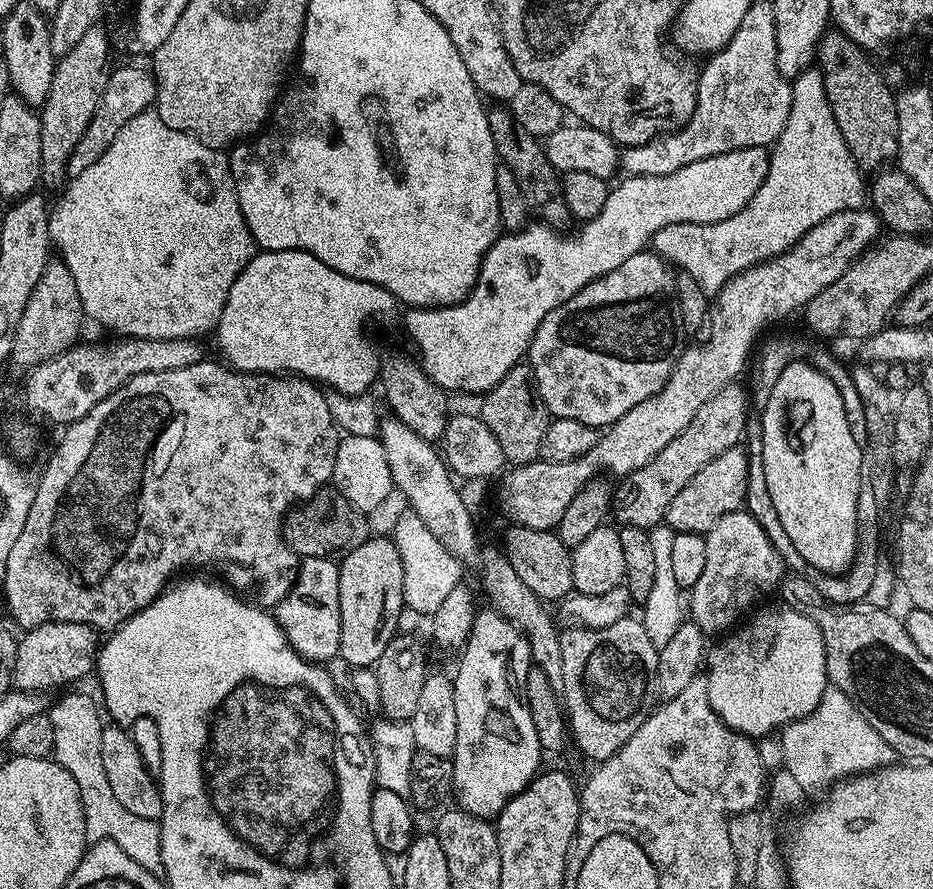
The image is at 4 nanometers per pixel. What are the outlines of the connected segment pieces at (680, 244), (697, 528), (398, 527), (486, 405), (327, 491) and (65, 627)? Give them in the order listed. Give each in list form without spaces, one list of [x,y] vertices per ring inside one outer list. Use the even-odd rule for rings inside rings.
[[[819,66],[806,69],[801,76],[791,81],[791,86],[790,118],[786,118],[782,134],[771,145],[768,173],[762,186],[758,186],[754,198],[750,198],[745,208],[722,222],[670,224],[654,234],[651,247],[656,255],[694,278],[707,294],[720,292],[722,286],[726,286],[726,282],[730,282],[738,273],[769,260],[771,256],[777,256],[787,248],[793,248],[807,232],[814,230],[814,226],[826,218],[865,207],[866,180],[846,146],[846,138],[842,138],[842,130],[838,130],[838,122],[834,122],[834,110],[830,110],[830,102],[826,98],[822,70]]]
[[[740,446],[731,448],[730,450],[722,450],[722,454],[718,454],[718,458],[714,458],[714,462],[706,462],[706,466],[702,466],[702,470],[698,470],[698,474],[694,474],[694,478],[690,478],[690,482],[686,482],[686,486],[682,486],[682,491],[675,496],[674,502],[670,502],[670,510],[668,511],[666,522],[675,532],[707,534],[716,525],[718,518],[722,518],[731,512],[741,511],[745,507],[747,476],[747,451]]]
[[[411,510],[396,520],[390,531],[390,539],[398,546],[398,554],[402,557],[402,590],[404,591],[404,607],[410,613],[421,612],[425,618],[431,617],[438,606],[448,597],[450,590],[462,583],[460,576],[461,561],[451,552]]]
[[[521,362],[507,372],[502,382],[494,385],[489,392],[483,393],[478,415],[486,426],[490,426],[490,434],[498,438],[498,446],[502,446],[502,454],[509,465],[533,464],[540,459],[542,437],[550,423],[550,413],[542,398],[536,392],[536,379],[532,366]]]
[[[325,486],[285,516],[284,540],[287,541],[288,548],[294,550],[300,558],[342,558],[368,540],[368,520],[369,517],[359,512],[335,486]]]
[[[46,622],[37,628],[29,628],[19,637],[16,645],[16,657],[14,658],[14,670],[12,671],[12,683],[21,692],[38,692],[48,694],[51,688],[56,688],[59,684],[72,686],[75,680],[80,680],[83,676],[92,676],[96,667],[98,655],[97,629],[89,624],[79,624],[78,622]]]

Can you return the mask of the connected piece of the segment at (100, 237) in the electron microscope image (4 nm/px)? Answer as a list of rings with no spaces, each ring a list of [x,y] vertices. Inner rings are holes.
[[[149,110],[130,118],[130,122],[126,122],[126,126],[118,130],[106,154],[102,154],[102,158],[98,158],[94,166],[82,170],[82,174],[71,177],[63,185],[60,194],[60,201],[54,204],[48,218],[50,234],[55,251],[60,251],[57,252],[59,259],[63,260],[64,265],[70,270],[74,278],[74,286],[78,286],[78,296],[84,311],[91,319],[93,316],[94,319],[101,320],[106,327],[117,328],[120,331],[117,333],[137,340],[200,338],[203,337],[203,332],[208,332],[211,328],[213,331],[219,325],[228,292],[234,286],[237,276],[244,271],[254,255],[252,231],[244,221],[244,215],[236,197],[236,187],[232,181],[230,160],[223,151],[211,148],[209,144],[203,144],[187,132],[179,132],[166,126],[166,122],[162,122],[159,114],[154,110]]]

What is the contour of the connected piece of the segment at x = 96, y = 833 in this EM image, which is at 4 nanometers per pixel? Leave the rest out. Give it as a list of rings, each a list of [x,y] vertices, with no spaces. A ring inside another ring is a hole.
[[[68,690],[56,705],[47,709],[46,715],[54,725],[54,750],[52,756],[57,764],[61,764],[74,778],[78,785],[78,794],[82,798],[84,817],[86,818],[86,838],[89,842],[109,840],[118,842],[138,866],[147,872],[163,873],[162,838],[159,823],[150,818],[138,818],[138,814],[130,814],[114,790],[110,790],[110,782],[106,779],[106,766],[102,766],[102,734],[106,727],[100,721],[102,708],[95,695],[87,696],[84,692]]]

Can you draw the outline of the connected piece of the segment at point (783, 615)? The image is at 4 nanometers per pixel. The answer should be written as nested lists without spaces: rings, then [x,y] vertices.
[[[799,607],[762,608],[751,617],[753,620],[749,624],[741,623],[721,639],[725,639],[721,644],[713,648],[711,645],[706,656],[710,706],[725,726],[753,738],[773,735],[784,725],[809,716],[830,686],[826,674],[826,650],[818,626],[814,626]]]

